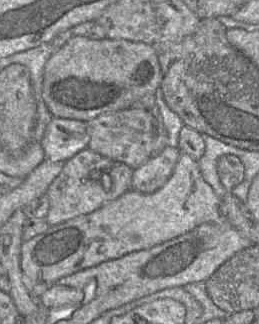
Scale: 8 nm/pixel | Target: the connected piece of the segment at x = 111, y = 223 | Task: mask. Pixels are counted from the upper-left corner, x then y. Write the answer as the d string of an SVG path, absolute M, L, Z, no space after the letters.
M181 153L171 177L156 191L140 193L130 189L91 213L49 226L44 233L28 241L23 241L21 268L29 289L34 296L39 298L63 277L97 266L108 260L118 259L134 251L150 249L208 222L226 222L225 205L213 188L204 180L198 161L190 155Z

